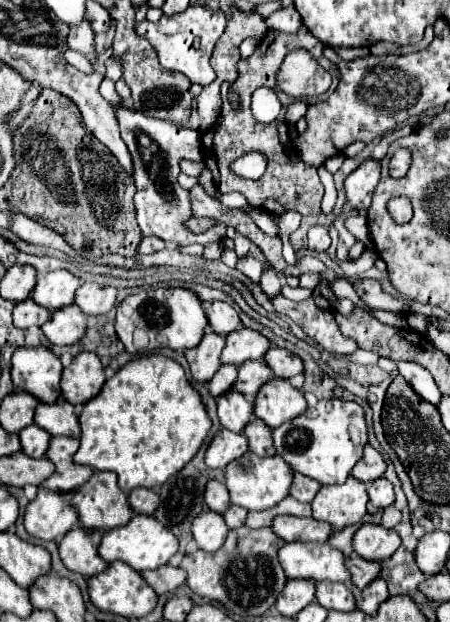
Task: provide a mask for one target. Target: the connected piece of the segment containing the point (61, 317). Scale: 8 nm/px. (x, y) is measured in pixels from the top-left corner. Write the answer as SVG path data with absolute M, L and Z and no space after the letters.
M77 305L63 307L47 319L47 323L41 327L43 335L53 343L53 345L75 345L79 339L85 335L87 329L87 315L79 311Z

